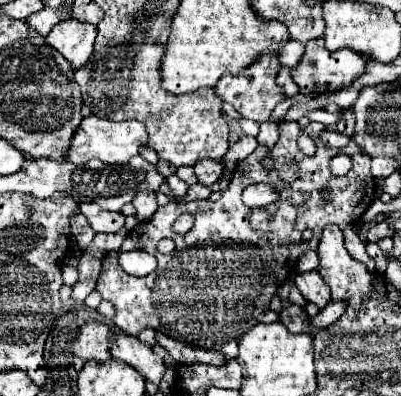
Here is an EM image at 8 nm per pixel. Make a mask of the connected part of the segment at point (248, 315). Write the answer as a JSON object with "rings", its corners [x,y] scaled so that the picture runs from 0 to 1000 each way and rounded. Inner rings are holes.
{"rings":[[[853,275],[853,295],[833,316],[768,311],[758,331],[773,336],[773,346],[783,351],[783,361],[793,371],[793,381],[788,381],[793,396],[783,402],[783,412],[778,412],[778,402],[753,402],[753,381],[738,366],[748,316],[743,311],[703,311],[698,351],[678,376],[643,371],[628,391],[618,391],[603,412],[589,417],[589,427],[579,437],[579,452],[574,452],[574,467],[569,467],[564,482],[554,482],[549,508],[539,508],[539,513],[529,513],[519,503],[514,508],[479,508],[479,513],[424,508],[424,513],[394,523],[384,553],[374,553],[364,563],[344,563],[324,583],[324,593],[314,598],[309,619],[334,619],[329,629],[354,629],[354,634],[369,634],[369,639],[389,644],[394,674],[389,674],[384,689],[374,689],[354,705],[334,705],[334,699],[314,694],[304,684],[304,674],[294,669],[294,639],[264,644],[264,654],[254,659],[254,689],[244,699],[239,735],[249,735],[249,745],[264,760],[284,765],[284,775],[289,775],[284,821],[294,831],[304,831],[309,841],[324,841],[324,846],[344,846],[364,826],[389,831],[399,841],[409,831],[409,841],[419,841],[419,846],[474,846],[469,856],[454,856],[454,866],[474,866],[474,856],[484,856],[484,866],[474,866],[479,876],[549,886],[559,902],[589,902],[594,896],[594,856],[584,856],[584,816],[594,816],[594,811],[603,811],[603,816],[623,816],[623,811],[633,811],[633,816],[683,816],[683,811],[693,811],[693,790],[673,780],[673,760],[678,760],[678,745],[688,740],[688,730],[703,715],[713,715],[718,694],[733,689],[743,649],[753,639],[763,639],[773,624],[783,624],[783,629],[793,624],[798,588],[808,583],[813,568],[838,563],[853,578],[883,573],[898,558],[903,538],[928,513],[933,482],[938,482],[933,447],[923,442],[923,396],[898,391],[898,376],[888,371],[883,356],[873,356],[863,371],[853,371],[853,386],[883,391],[883,417],[868,432],[868,442],[833,447],[808,427],[803,412],[793,412],[793,402],[818,402],[818,407],[828,402],[823,371],[798,361],[798,336],[803,331],[848,331],[848,336],[868,341],[873,351],[883,346],[883,285],[878,285],[878,275]],[[663,391],[683,402],[678,437],[653,422],[653,402]],[[678,452],[698,457],[698,462],[668,462],[668,467],[683,467],[693,477],[698,508],[688,508],[668,523],[653,523],[653,528],[623,528],[603,513],[603,503],[599,503],[603,467],[628,467],[628,462],[643,462],[643,457],[678,457]],[[808,472],[823,477],[823,508],[818,513],[808,513],[808,503],[803,503],[803,477]],[[454,538],[479,538],[489,548],[489,563],[484,563],[479,583],[464,588],[464,593],[444,593],[444,588],[429,583],[429,563]],[[673,543],[683,548],[678,558],[668,558]],[[758,578],[778,578],[778,588],[783,588],[778,609],[768,609],[768,614],[748,593]],[[409,598],[419,598],[439,614],[439,634],[424,639],[424,644],[404,644],[404,639],[389,634],[394,609],[409,604]]]}

